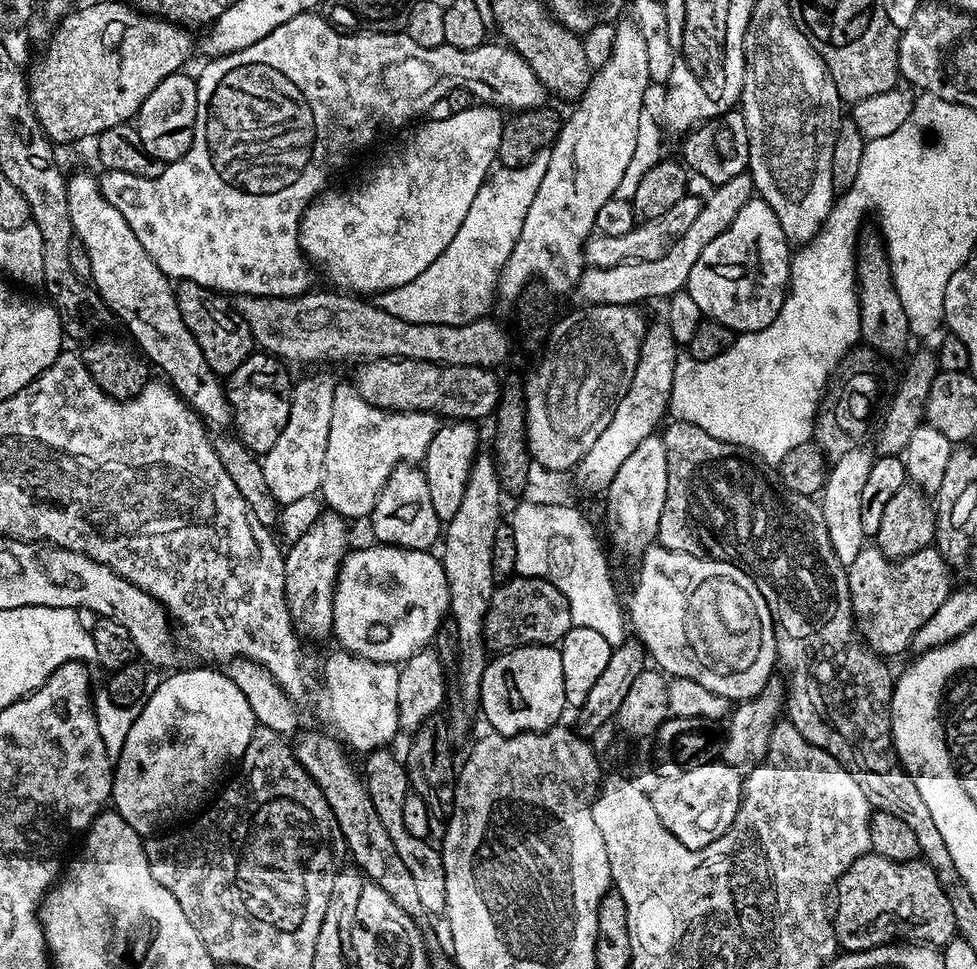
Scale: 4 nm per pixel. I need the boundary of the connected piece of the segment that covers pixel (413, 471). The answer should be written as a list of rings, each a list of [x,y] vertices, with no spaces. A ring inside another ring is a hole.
[[[401,466],[392,471],[386,486],[375,497],[370,523],[373,534],[380,539],[377,541],[384,546],[428,550],[435,540],[437,543],[442,521],[434,514],[434,506],[430,506],[430,490],[419,467]]]

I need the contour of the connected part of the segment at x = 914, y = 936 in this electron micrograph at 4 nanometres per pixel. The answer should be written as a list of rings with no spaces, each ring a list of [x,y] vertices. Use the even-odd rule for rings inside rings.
[[[875,854],[859,856],[836,881],[834,923],[839,947],[845,953],[864,952],[867,948],[879,948],[885,942],[891,941],[893,939],[891,930],[884,928],[887,924],[897,924],[898,927],[904,928],[905,934],[908,935],[905,937],[929,946],[943,946],[957,935],[954,910],[950,910],[950,898],[946,898],[944,887],[938,882],[936,871],[931,866],[920,860],[908,863],[890,861]]]

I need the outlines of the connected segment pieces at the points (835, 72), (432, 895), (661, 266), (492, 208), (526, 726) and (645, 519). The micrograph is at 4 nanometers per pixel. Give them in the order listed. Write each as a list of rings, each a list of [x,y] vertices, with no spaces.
[[[883,12],[868,28],[848,28],[840,34],[840,46],[815,44],[814,50],[822,58],[832,76],[841,101],[855,102],[882,94],[897,87],[900,74],[900,34]]]
[[[387,747],[375,748],[373,752],[363,757],[364,770],[362,768],[362,779],[365,788],[370,794],[370,802],[374,802],[374,810],[378,810],[378,818],[382,818],[382,826],[386,826],[386,834],[390,834],[390,842],[394,842],[394,850],[398,850],[398,858],[402,858],[406,870],[414,877],[414,883],[422,906],[429,914],[435,912],[443,913],[446,909],[446,870],[444,869],[444,857],[441,849],[414,838],[410,830],[406,830],[406,822],[402,822],[402,805],[410,794],[407,767],[395,756],[388,752]]]
[[[744,173],[729,180],[729,182],[717,185],[712,194],[701,203],[697,218],[693,225],[662,254],[657,260],[626,260],[623,264],[614,264],[610,268],[586,268],[578,284],[578,294],[587,305],[635,305],[636,300],[648,300],[651,296],[667,298],[681,291],[687,285],[690,278],[690,270],[694,270],[694,262],[698,262],[698,254],[710,246],[720,233],[724,233],[730,226],[730,222],[738,214],[738,210],[744,206],[754,194],[754,185],[749,173]]]
[[[542,149],[536,153],[533,160],[521,168],[508,169],[497,167],[484,181],[484,185],[474,194],[474,202],[470,202],[470,211],[466,218],[462,218],[462,226],[458,226],[458,234],[450,238],[450,246],[438,254],[434,262],[414,282],[406,282],[406,286],[391,288],[389,292],[381,292],[378,296],[378,306],[386,314],[398,320],[404,320],[407,324],[447,324],[459,326],[472,324],[474,321],[489,315],[488,307],[492,304],[492,296],[497,295],[500,282],[500,273],[504,271],[506,262],[512,257],[514,242],[518,242],[518,236],[522,231],[522,224],[526,219],[526,212],[538,192],[540,183],[546,174],[550,162],[549,149]]]
[[[527,644],[510,648],[489,659],[482,674],[479,711],[484,711],[488,728],[501,736],[517,736],[523,732],[547,732],[561,723],[560,715],[566,712],[564,683],[562,682],[562,654],[559,647],[551,644]]]
[[[659,435],[646,438],[622,462],[606,490],[607,496],[608,532],[613,546],[628,556],[643,553],[658,537],[658,522],[666,504],[666,446]]]

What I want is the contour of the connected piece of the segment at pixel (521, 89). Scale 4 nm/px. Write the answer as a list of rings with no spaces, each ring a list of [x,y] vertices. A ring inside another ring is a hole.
[[[306,10],[266,34],[266,38],[254,42],[254,46],[207,61],[208,65],[196,80],[198,143],[181,159],[171,161],[160,176],[135,176],[133,172],[113,168],[99,177],[100,192],[106,202],[130,222],[130,230],[138,234],[138,242],[146,246],[146,254],[150,254],[173,281],[193,280],[201,288],[220,294],[236,292],[240,296],[269,298],[303,296],[310,288],[310,264],[300,249],[300,219],[308,205],[325,189],[324,175],[331,168],[346,163],[352,151],[362,151],[383,128],[400,128],[407,120],[415,121],[431,113],[434,102],[447,99],[455,89],[462,89],[471,97],[477,97],[479,103],[501,110],[534,109],[545,103],[544,85],[520,53],[511,47],[485,42],[477,47],[455,48],[445,42],[442,46],[427,48],[418,46],[414,38],[400,30],[341,30],[325,17],[324,21],[316,15],[320,14]],[[242,164],[260,166],[264,174],[268,166],[292,164],[296,170],[288,174],[288,180],[282,182],[282,178],[276,178],[276,182],[288,186],[294,178],[294,190],[262,190],[260,194],[238,192],[234,182],[242,184],[244,180],[248,184],[248,170],[246,166],[242,168]]]

